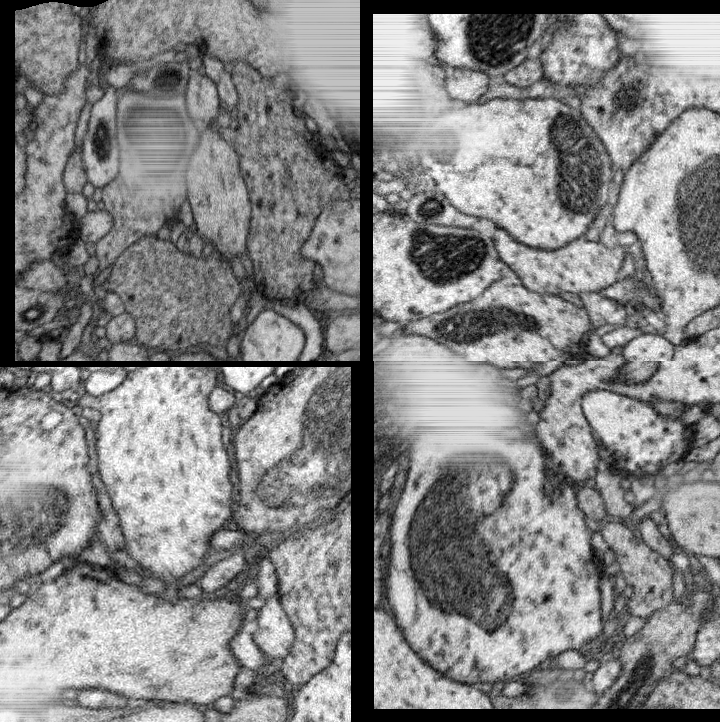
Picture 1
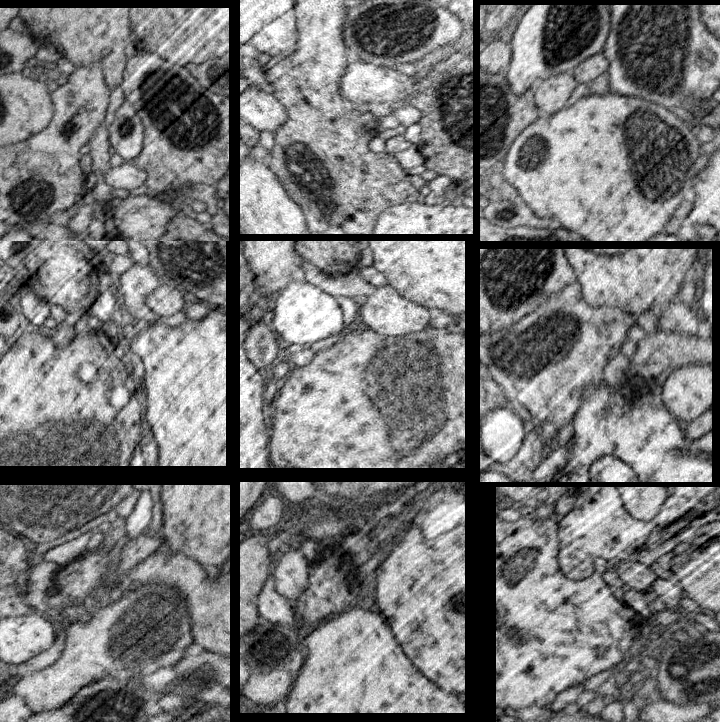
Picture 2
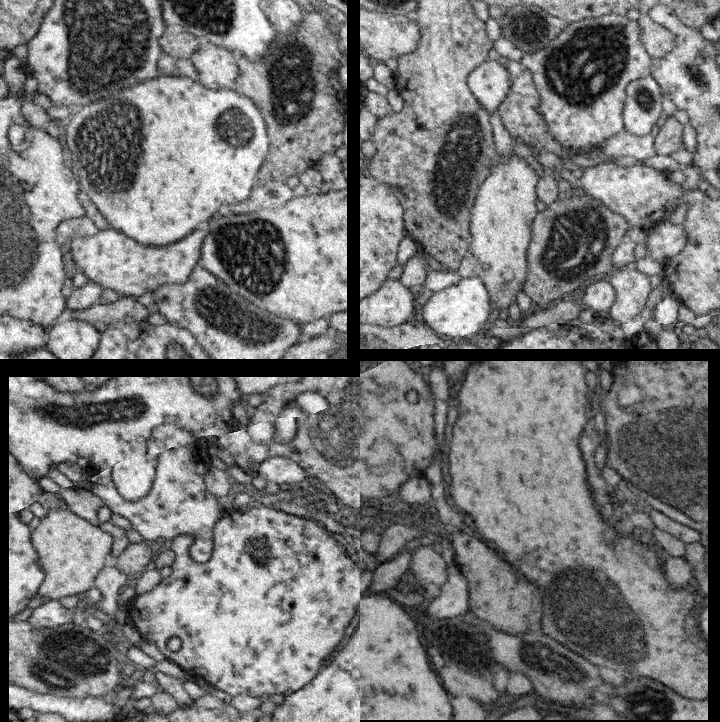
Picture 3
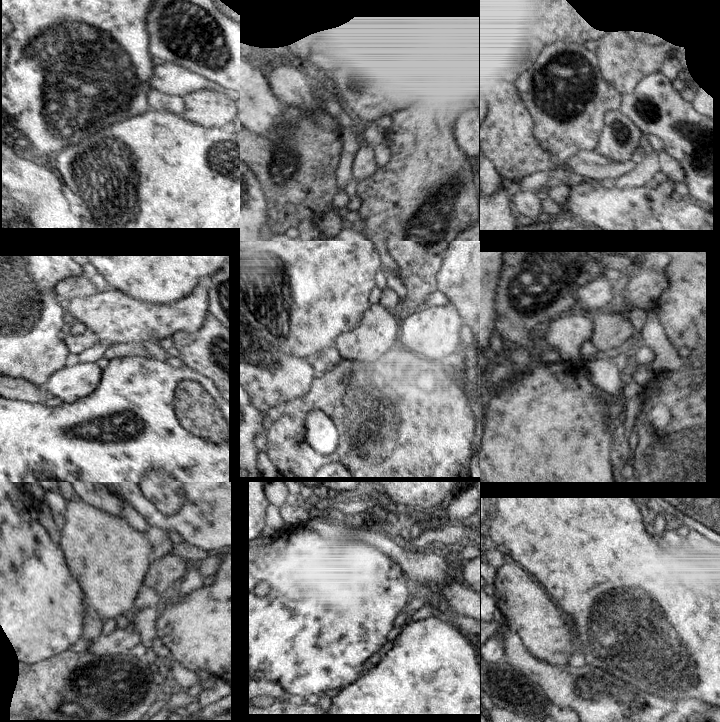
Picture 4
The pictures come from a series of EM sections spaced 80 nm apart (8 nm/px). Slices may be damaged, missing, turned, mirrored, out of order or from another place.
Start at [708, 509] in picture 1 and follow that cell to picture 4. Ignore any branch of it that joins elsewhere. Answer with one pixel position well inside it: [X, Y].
[108, 558]

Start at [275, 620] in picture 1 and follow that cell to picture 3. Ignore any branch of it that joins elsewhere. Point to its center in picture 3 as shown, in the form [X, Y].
[427, 567]

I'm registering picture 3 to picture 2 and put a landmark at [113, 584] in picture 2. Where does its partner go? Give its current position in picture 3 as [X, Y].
[631, 569]

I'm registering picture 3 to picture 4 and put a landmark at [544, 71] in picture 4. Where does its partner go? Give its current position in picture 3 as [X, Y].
[565, 49]

